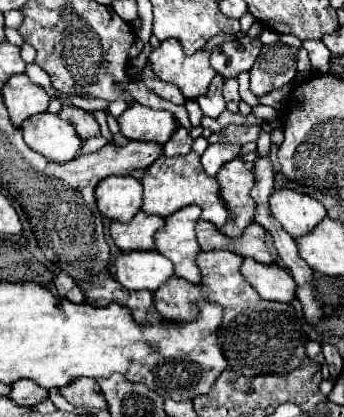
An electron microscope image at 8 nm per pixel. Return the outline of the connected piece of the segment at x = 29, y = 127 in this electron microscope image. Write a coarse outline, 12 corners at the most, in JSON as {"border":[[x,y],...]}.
{"border":[[57,114],[21,124],[27,146],[47,160],[79,154],[77,132]]}

